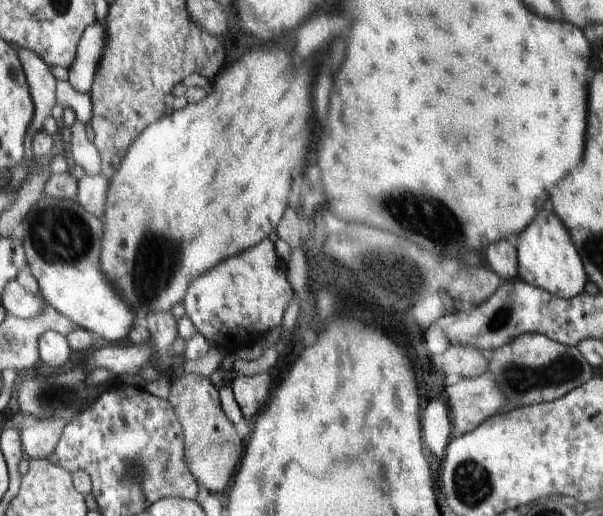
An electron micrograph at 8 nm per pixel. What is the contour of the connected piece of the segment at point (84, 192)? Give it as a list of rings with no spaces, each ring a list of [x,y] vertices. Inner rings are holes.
[[[82,175],[77,180],[77,201],[98,218],[107,207],[108,179],[104,175]]]

